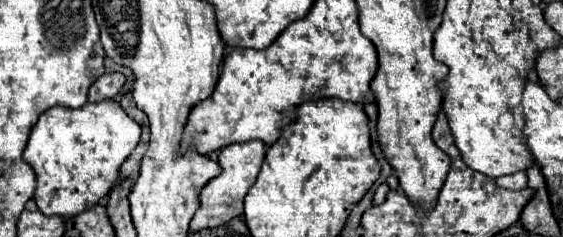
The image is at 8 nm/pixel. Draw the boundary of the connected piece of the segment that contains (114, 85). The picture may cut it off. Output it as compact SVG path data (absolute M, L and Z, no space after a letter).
M105 73L103 77L99 77L91 85L89 101L97 103L97 101L105 101L105 99L115 99L123 85L125 85L125 75L123 73Z

